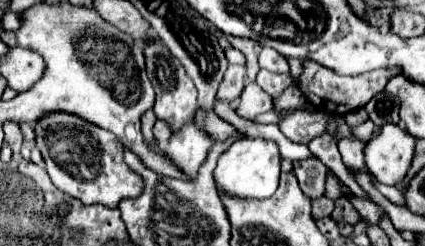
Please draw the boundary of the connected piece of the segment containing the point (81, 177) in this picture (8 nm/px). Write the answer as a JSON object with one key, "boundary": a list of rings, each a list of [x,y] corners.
{"boundary":[[[51,114],[37,122],[35,142],[43,154],[51,182],[83,204],[103,204],[117,208],[121,200],[141,196],[143,180],[123,162],[123,146],[113,132],[101,130],[71,114]]]}

